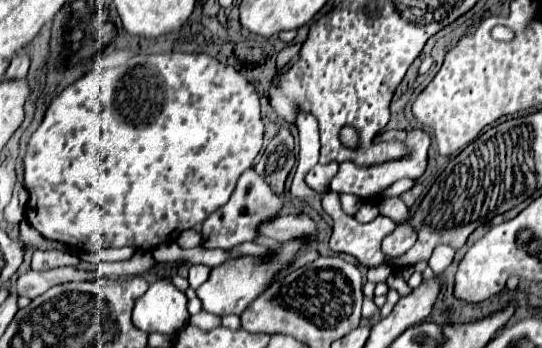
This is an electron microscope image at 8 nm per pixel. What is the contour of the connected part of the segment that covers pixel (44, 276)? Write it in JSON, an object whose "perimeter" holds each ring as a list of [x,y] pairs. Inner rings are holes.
{"perimeter":[[[55,267],[47,271],[27,271],[17,279],[17,293],[25,295],[29,299],[35,299],[43,295],[53,285],[65,283],[65,281],[81,281],[81,279],[93,279],[95,273],[79,271],[75,267]]]}

